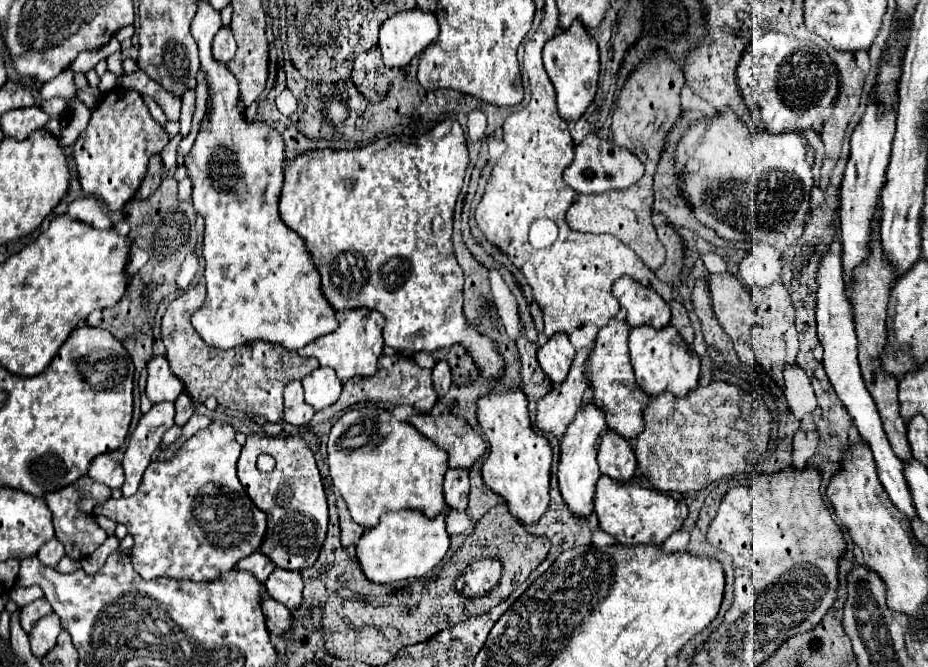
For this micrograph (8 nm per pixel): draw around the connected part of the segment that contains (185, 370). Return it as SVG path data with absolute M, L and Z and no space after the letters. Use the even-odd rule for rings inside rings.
M197 284L197 286L189 288L187 292L183 292L179 298L171 300L171 304L167 306L167 312L163 316L163 342L167 348L167 360L171 364L171 370L189 388L189 394L199 402L205 402L209 396L215 396L217 402L229 410L243 410L247 414L259 414L267 422L281 420L283 418L285 384L291 380L301 380L305 374L319 368L319 362L315 358L301 358L295 350L287 350L279 344L271 344L271 342L263 342L263 340L253 340L249 344L241 344L241 346L229 348L229 350L221 350L221 348L205 344L205 340L201 340L201 336L195 332L195 328L191 324L193 310L202 306L205 298L205 284Z

